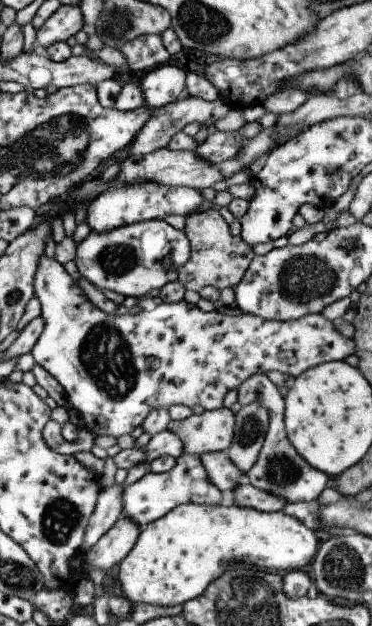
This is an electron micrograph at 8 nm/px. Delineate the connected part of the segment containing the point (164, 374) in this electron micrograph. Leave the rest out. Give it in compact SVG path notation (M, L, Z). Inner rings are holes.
M43 253L33 273L33 295L40 304L43 329L31 349L31 358L63 388L66 404L81 415L85 431L93 436L117 438L130 434L141 426L149 411L159 407L199 405L212 411L222 407L227 391L237 389L251 375L278 371L293 379L321 363L343 361L355 351L353 339L343 337L321 314L293 321L265 320L252 314L221 315L215 310L203 313L182 300L161 303L153 311L141 310L137 315L108 315L91 305L65 269ZM147 359L157 359L159 365L149 367Z

